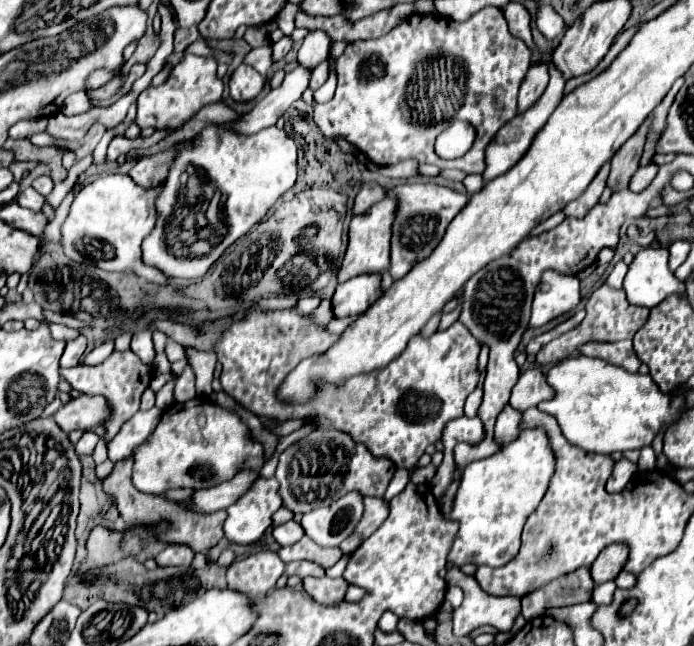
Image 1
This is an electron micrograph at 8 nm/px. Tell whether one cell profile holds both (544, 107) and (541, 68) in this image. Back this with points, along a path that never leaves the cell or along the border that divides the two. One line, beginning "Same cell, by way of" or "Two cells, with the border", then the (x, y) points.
Two cells, with the border (519, 113), (525, 112), (530, 106), (533, 106), (548, 87), (550, 81), (549, 67)

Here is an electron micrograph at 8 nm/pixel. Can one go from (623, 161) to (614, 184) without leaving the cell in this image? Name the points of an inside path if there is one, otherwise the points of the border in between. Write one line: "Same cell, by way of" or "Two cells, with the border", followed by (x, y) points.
Same cell, by way of (616, 173)

